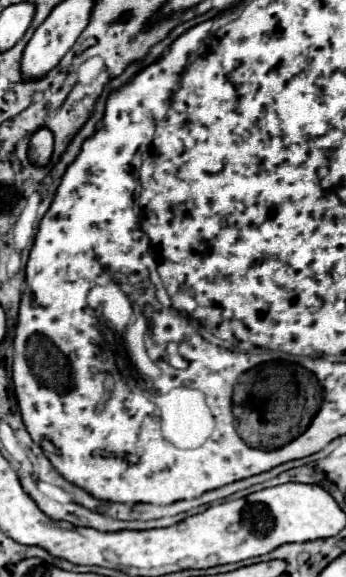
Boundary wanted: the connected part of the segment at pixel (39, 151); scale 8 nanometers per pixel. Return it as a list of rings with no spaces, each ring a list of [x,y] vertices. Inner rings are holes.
[[[46,128],[38,130],[30,140],[30,150],[28,150],[30,162],[36,164],[36,166],[46,166],[50,162],[50,158],[52,158],[52,150],[54,150],[52,132],[46,130]]]

